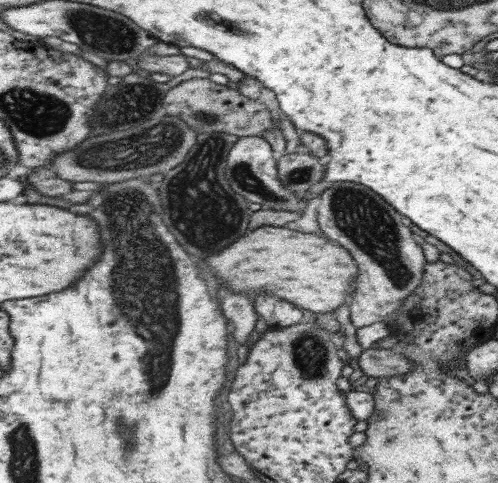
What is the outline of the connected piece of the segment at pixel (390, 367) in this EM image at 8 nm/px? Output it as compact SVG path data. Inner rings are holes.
M370 347L363 350L358 364L368 377L400 376L414 368L414 363L408 361L402 353L392 349Z

